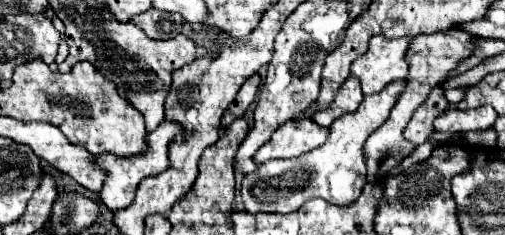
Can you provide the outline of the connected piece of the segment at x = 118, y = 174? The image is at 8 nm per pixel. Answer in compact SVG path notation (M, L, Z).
M162 120L160 126L152 132L146 134L146 154L136 154L134 158L114 158L112 154L98 154L98 166L102 166L102 170L106 170L106 184L102 186L100 192L100 200L104 202L104 206L112 212L126 208L136 194L136 188L140 184L142 178L146 176L156 176L160 172L164 172L170 164L168 160L168 146L174 140L174 136L178 134L186 134L186 130L182 130L182 126L178 126L178 122L170 122L170 120Z

